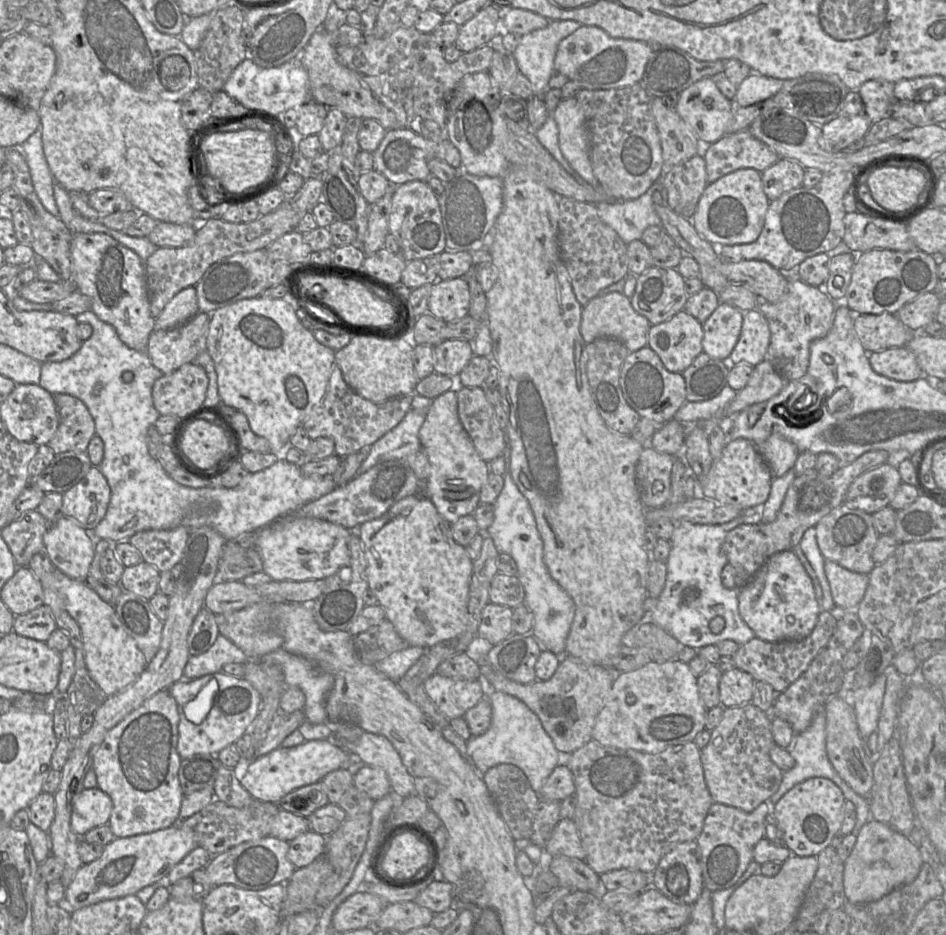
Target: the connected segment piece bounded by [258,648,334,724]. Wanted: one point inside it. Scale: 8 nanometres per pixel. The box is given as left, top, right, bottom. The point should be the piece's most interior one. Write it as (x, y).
(316, 684)

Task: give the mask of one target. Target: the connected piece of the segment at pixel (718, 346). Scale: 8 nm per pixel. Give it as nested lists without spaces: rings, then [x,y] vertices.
[[[721,302],[702,323],[702,351],[717,360],[727,359],[740,337],[744,312]]]

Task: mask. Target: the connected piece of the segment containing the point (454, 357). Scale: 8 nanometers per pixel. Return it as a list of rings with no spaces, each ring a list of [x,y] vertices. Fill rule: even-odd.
[[[450,339],[433,347],[434,372],[449,377],[459,376],[474,356],[471,341]]]

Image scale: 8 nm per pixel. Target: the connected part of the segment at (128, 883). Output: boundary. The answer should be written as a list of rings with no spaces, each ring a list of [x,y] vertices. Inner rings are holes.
[[[175,826],[135,836],[115,837],[104,846],[98,859],[79,868],[58,905],[72,913],[100,901],[136,895],[139,890],[154,883],[167,885],[166,876],[170,870],[197,846],[193,828]]]

